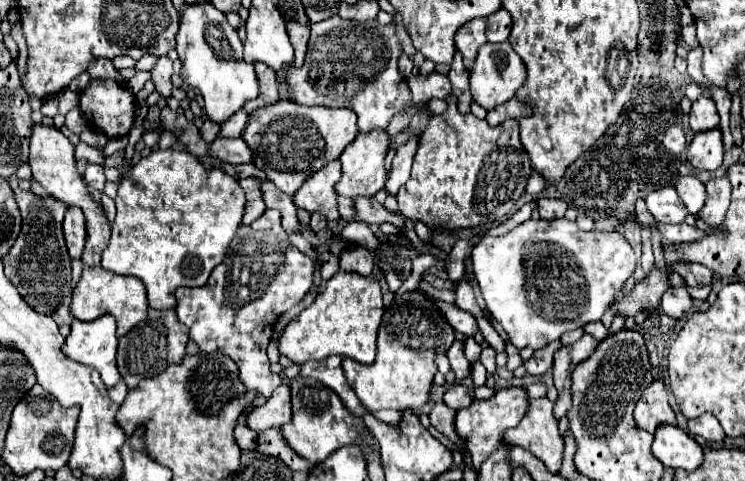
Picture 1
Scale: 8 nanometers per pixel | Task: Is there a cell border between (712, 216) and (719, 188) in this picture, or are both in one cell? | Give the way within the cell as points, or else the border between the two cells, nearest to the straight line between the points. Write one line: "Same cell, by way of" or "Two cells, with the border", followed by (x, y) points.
Same cell, by way of (715, 202)

